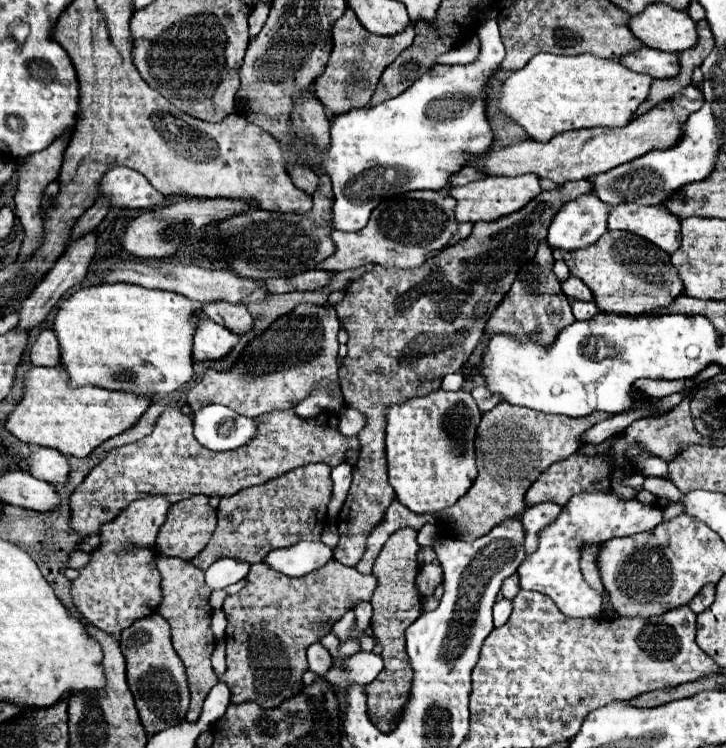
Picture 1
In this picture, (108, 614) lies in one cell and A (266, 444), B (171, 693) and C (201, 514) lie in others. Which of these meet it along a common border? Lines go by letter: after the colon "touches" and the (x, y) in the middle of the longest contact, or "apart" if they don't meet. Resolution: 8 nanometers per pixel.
A: touches (131, 503)
B: touches (136, 620)
C: touches (159, 529)

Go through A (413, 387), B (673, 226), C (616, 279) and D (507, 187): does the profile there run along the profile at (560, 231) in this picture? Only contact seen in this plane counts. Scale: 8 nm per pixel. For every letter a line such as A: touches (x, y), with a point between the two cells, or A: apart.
A: touches (560, 208)
B: touches (607, 217)
C: touches (589, 245)
D: apart

